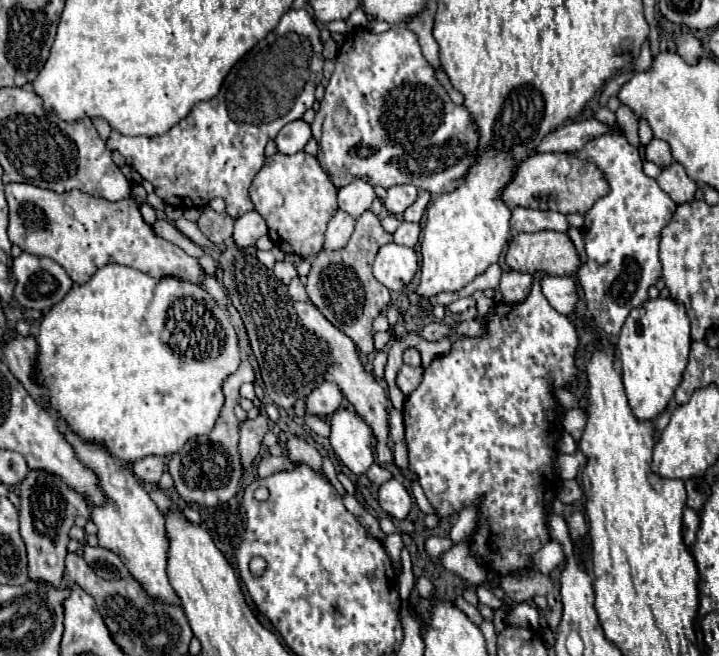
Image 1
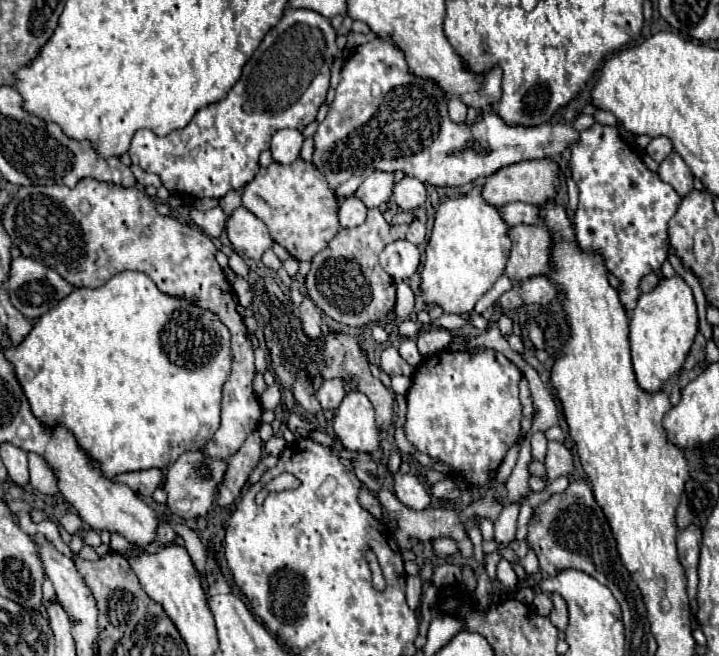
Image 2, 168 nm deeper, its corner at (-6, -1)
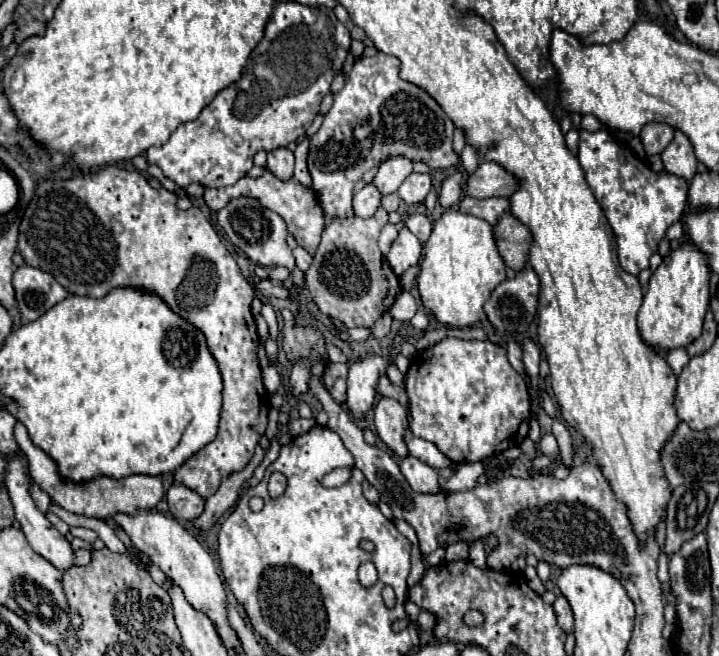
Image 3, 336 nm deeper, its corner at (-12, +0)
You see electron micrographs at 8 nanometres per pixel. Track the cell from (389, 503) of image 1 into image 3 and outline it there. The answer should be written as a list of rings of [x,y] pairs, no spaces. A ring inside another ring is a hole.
[[[408,455],[406,459],[400,461],[400,469],[402,469],[406,481],[410,483],[410,487],[414,491],[428,491],[428,493],[432,493],[432,491],[440,489],[436,471],[430,465],[426,465],[424,461]]]

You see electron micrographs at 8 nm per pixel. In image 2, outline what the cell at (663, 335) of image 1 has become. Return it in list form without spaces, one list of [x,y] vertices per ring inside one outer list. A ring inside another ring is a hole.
[[[674,276],[670,280],[662,278],[652,292],[638,298],[638,306],[634,308],[630,320],[630,350],[640,390],[648,394],[666,390],[670,378],[674,378],[682,370],[696,332],[696,302],[690,286],[680,276]]]

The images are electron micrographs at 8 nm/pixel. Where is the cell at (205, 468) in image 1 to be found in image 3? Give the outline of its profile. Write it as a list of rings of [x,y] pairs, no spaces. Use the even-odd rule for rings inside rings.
[[[172,485],[166,493],[166,501],[170,507],[170,513],[176,519],[196,519],[204,511],[204,499],[196,495],[196,491],[188,491],[188,487],[176,487]]]

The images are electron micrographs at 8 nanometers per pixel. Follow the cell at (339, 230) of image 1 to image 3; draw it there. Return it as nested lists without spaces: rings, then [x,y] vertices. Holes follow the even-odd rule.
[[[368,183],[364,189],[356,191],[354,195],[354,211],[358,217],[372,217],[376,213],[376,209],[380,207],[380,191],[374,187],[374,183]]]

